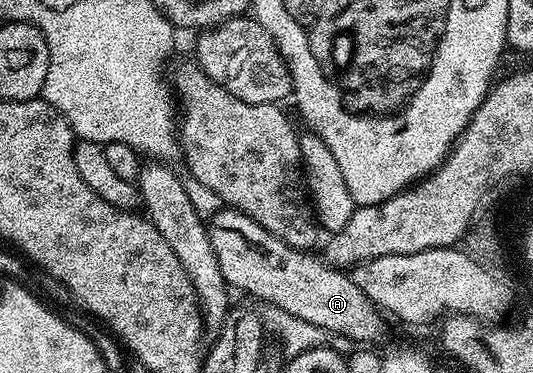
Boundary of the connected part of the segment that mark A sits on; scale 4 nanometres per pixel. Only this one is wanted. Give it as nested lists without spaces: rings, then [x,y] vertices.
[[[222,207],[217,213],[212,214],[207,226],[214,255],[218,257],[218,267],[222,267],[222,275],[233,290],[241,289],[252,297],[268,301],[264,303],[269,306],[286,311],[298,319],[306,319],[306,323],[314,323],[314,327],[334,331],[353,343],[383,339],[385,314],[376,308],[376,304],[365,295],[362,287],[352,282],[351,276],[345,270],[335,269],[315,252],[295,249],[282,243],[282,239],[270,235],[266,227],[254,223],[254,219],[236,209]]]

